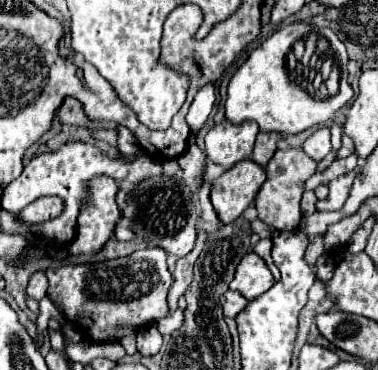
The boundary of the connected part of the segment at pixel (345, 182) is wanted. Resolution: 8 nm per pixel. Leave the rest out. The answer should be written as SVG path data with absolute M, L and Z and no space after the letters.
M353 170L353 172L347 172L347 174L343 174L343 176L335 178L335 180L329 184L329 190L331 190L329 196L327 196L325 200L317 200L317 210L319 210L319 212L339 210L339 208L345 204L345 200L347 200L347 196L349 196L349 190L351 190L353 180L355 180L357 174L359 174L359 170Z

